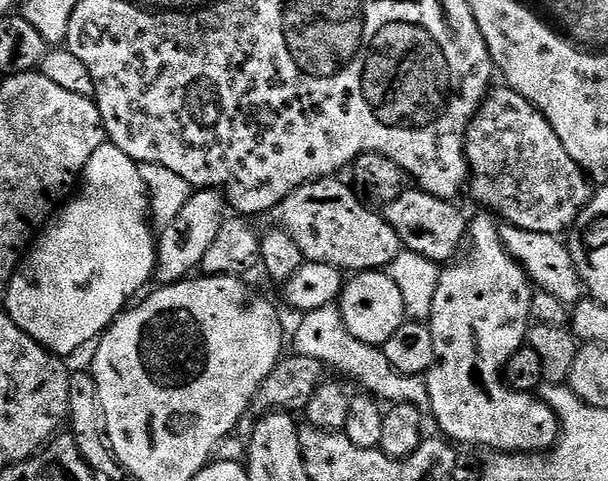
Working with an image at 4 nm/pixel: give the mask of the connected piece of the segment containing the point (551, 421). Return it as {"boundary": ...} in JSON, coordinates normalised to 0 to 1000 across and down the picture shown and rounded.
{"boundary":[[[789,439],[789,445],[786,445],[783,453],[778,449],[766,493],[768,499],[776,499],[776,511],[771,514],[770,528],[766,528],[766,518],[762,532],[745,541],[742,549],[725,565],[724,578],[720,580],[720,605],[714,605],[714,638],[701,669],[706,688],[714,696],[714,755],[707,761],[701,778],[704,802],[707,805],[707,838],[711,840],[707,867],[711,865],[712,871],[717,873],[719,888],[725,892],[722,898],[743,921],[758,917],[763,925],[791,925],[793,931],[803,933],[801,938],[814,938],[819,942],[898,942],[921,915],[921,873],[914,869],[913,854],[906,850],[896,834],[888,832],[887,823],[877,821],[875,817],[854,817],[852,811],[842,809],[829,788],[829,765],[836,759],[836,748],[839,748],[852,728],[863,723],[868,705],[868,686],[872,682],[872,669],[875,667],[872,630],[875,628],[878,595],[875,586],[870,584],[868,568],[862,555],[854,551],[849,541],[837,530],[834,518],[831,518],[826,497],[822,495],[822,468],[819,466],[817,453],[811,449],[808,441]]]}

